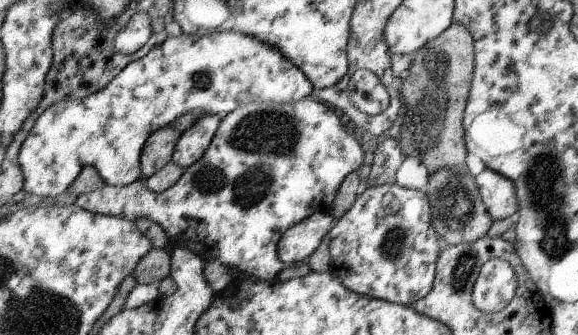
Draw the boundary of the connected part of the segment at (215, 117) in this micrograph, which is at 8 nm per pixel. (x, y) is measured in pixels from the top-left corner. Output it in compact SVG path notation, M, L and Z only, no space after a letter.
M203 114L189 131L182 135L177 144L174 162L187 169L199 161L207 151L208 145L215 139L221 120L222 116L218 114Z

